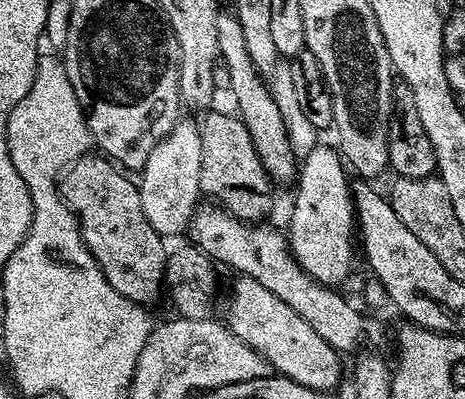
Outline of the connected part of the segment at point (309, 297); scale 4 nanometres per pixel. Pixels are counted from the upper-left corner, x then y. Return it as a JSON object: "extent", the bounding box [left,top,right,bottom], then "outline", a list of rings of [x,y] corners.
{"extent":[188,202,378,354],"outline":[[[206,202],[194,209],[194,219],[190,222],[188,236],[211,260],[219,265],[227,264],[234,271],[234,274],[247,276],[256,282],[260,282],[260,286],[272,290],[272,294],[276,294],[276,298],[280,298],[280,302],[288,302],[288,306],[292,306],[292,310],[296,310],[296,314],[300,314],[300,318],[304,318],[304,322],[308,322],[308,326],[312,326],[312,330],[316,330],[316,334],[320,334],[320,338],[324,338],[324,342],[328,342],[328,346],[332,346],[339,354],[347,354],[346,352],[350,352],[349,354],[357,353],[363,347],[362,340],[376,339],[378,336],[377,326],[368,317],[361,316],[338,293],[341,291],[313,280],[296,262],[293,254],[290,253],[290,242],[287,233],[285,231],[277,232],[276,229],[269,228],[268,225],[269,223],[266,222],[253,224],[245,220],[238,220],[231,212],[226,211],[217,203]]]}

